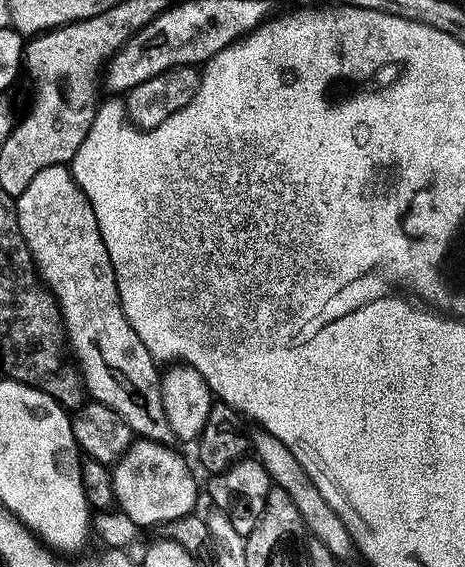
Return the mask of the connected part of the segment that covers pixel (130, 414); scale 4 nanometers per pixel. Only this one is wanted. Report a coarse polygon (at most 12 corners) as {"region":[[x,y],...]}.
{"region":[[67,165],[18,199],[85,391],[171,443],[161,367],[126,320]]}

